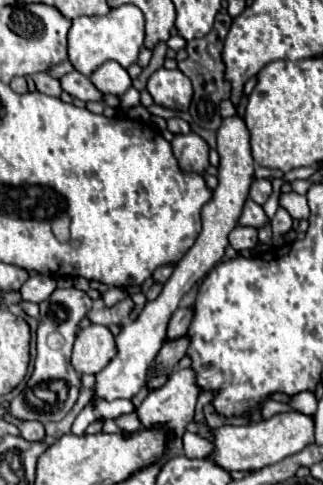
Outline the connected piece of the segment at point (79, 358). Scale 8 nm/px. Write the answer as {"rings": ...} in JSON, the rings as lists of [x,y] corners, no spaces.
{"rings":[[[88,325],[78,331],[74,351],[72,351],[72,365],[78,373],[92,373],[96,375],[100,369],[114,359],[118,349],[114,347],[114,335],[104,325]]]}

